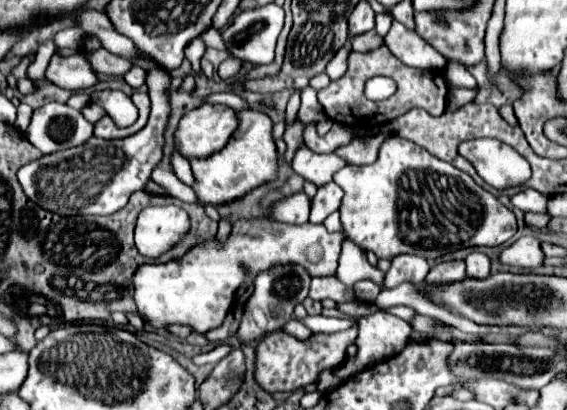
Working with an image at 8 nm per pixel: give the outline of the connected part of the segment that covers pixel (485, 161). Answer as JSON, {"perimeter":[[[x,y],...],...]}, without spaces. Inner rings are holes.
{"perimeter":[[[494,138],[462,142],[460,156],[478,168],[478,174],[498,190],[520,186],[530,178],[530,164],[514,148]]]}

